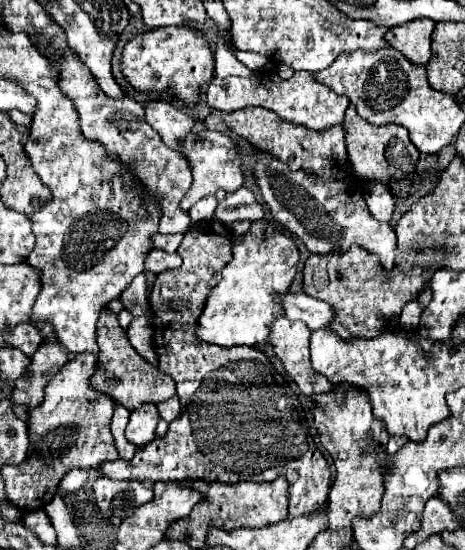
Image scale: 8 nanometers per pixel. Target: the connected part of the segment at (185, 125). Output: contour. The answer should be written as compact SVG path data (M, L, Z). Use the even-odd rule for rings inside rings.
M169 100L149 102L149 104L145 104L145 112L147 112L145 116L147 116L149 124L153 126L153 130L159 132L163 142L173 150L177 150L179 140L191 132L193 120L195 120L185 110L171 104Z

